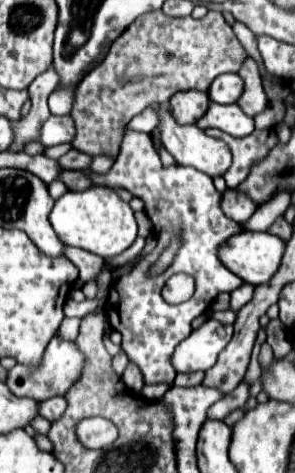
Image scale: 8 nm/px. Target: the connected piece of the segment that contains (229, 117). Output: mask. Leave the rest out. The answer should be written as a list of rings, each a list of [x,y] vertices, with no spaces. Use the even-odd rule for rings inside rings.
[[[211,103],[207,113],[195,123],[199,129],[215,127],[233,137],[245,137],[253,133],[253,119],[241,111],[239,105],[219,105]]]

